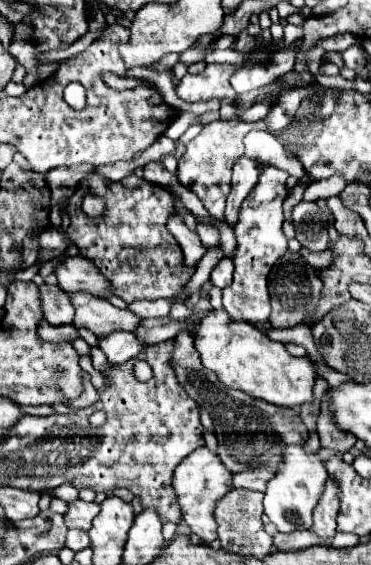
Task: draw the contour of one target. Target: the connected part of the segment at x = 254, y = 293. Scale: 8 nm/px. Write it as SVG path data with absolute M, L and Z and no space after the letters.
M256 159L260 177L252 193L246 197L240 209L240 219L234 227L236 233L236 253L234 253L234 283L224 289L224 309L236 321L244 319L254 325L262 325L270 317L270 295L268 295L268 273L272 265L286 253L286 237L282 231L282 201L286 197L286 179L288 173L276 169L268 163Z

